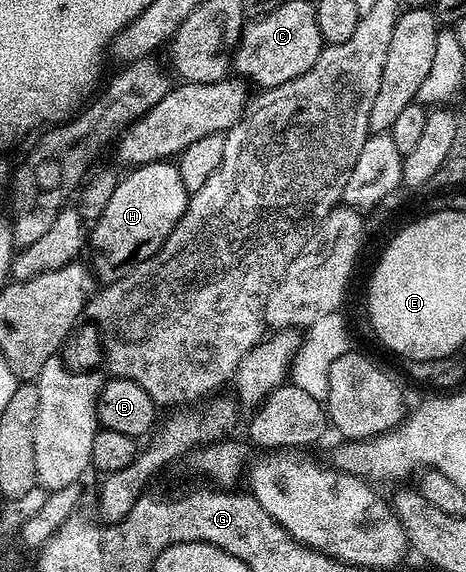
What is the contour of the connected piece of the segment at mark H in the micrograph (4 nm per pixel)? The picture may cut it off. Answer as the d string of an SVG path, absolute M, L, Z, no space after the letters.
M173 162L145 163L143 167L133 168L125 173L127 175L123 179L119 178L115 182L112 197L108 197L102 212L98 214L97 219L93 220L92 230L88 235L88 255L90 251L88 263L103 284L116 282L136 265L155 255L180 221L180 217L184 217L188 202L188 193L184 189L184 183L180 181L180 173Z

